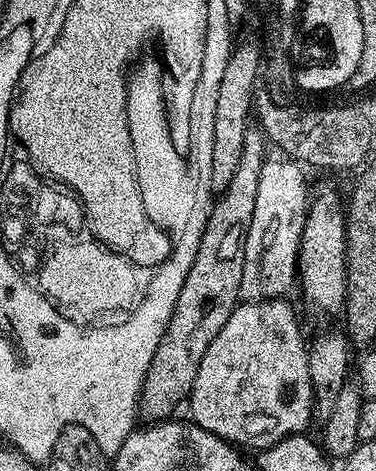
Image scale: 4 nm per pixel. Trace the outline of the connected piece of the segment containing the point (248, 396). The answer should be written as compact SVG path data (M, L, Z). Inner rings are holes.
M280 297L240 302L229 321L225 321L225 329L221 329L221 333L213 337L213 345L205 349L201 369L197 369L197 381L193 381L189 396L190 422L240 449L255 447L256 452L263 451L285 437L306 432L307 422L313 419L315 394L309 377L309 347L306 342L303 344L299 319L287 301Z

